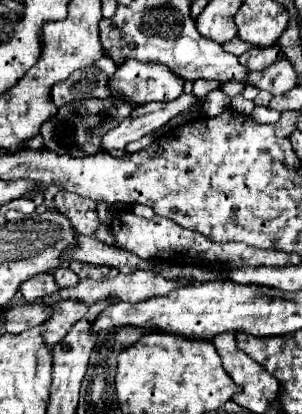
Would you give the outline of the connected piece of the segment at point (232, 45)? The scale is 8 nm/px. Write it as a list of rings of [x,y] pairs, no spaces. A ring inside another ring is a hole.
[[[234,38],[234,40],[228,40],[224,43],[223,48],[226,52],[233,54],[234,56],[240,56],[242,52],[246,52],[250,48],[250,44],[244,44],[240,38]]]

